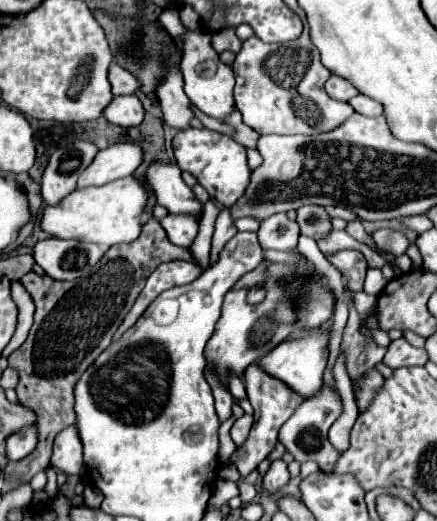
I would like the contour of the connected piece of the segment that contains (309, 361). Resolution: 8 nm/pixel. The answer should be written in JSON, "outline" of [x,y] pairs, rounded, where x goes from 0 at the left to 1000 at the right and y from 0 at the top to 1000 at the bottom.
{"outline":[[[737,622],[728,630],[686,630],[659,653],[650,653],[650,660],[632,664],[622,679],[609,679],[590,695],[590,702],[604,702],[604,710],[613,710],[613,718],[622,718],[627,726],[659,733],[659,741],[668,741],[668,749],[677,749],[682,756],[696,756],[696,764],[709,764],[737,745],[737,714],[751,695],[755,637],[760,637],[755,622]]]}

